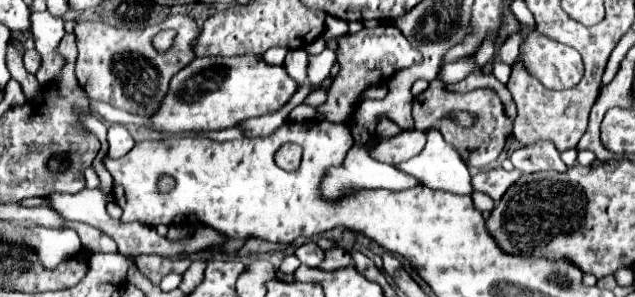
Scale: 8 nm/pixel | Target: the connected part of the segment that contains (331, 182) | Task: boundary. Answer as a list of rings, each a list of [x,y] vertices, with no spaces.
[[[354,144],[342,166],[328,170],[322,180],[322,196],[328,200],[338,200],[344,188],[406,190],[416,186],[418,180],[414,180],[414,176],[406,176],[406,172],[398,172],[398,168],[370,158],[364,146]]]

